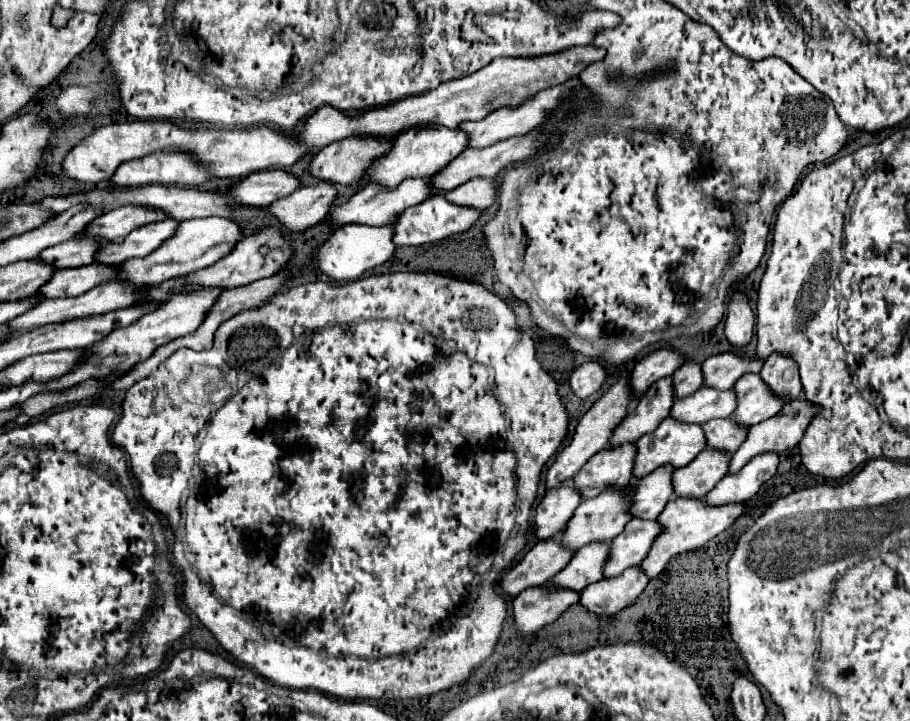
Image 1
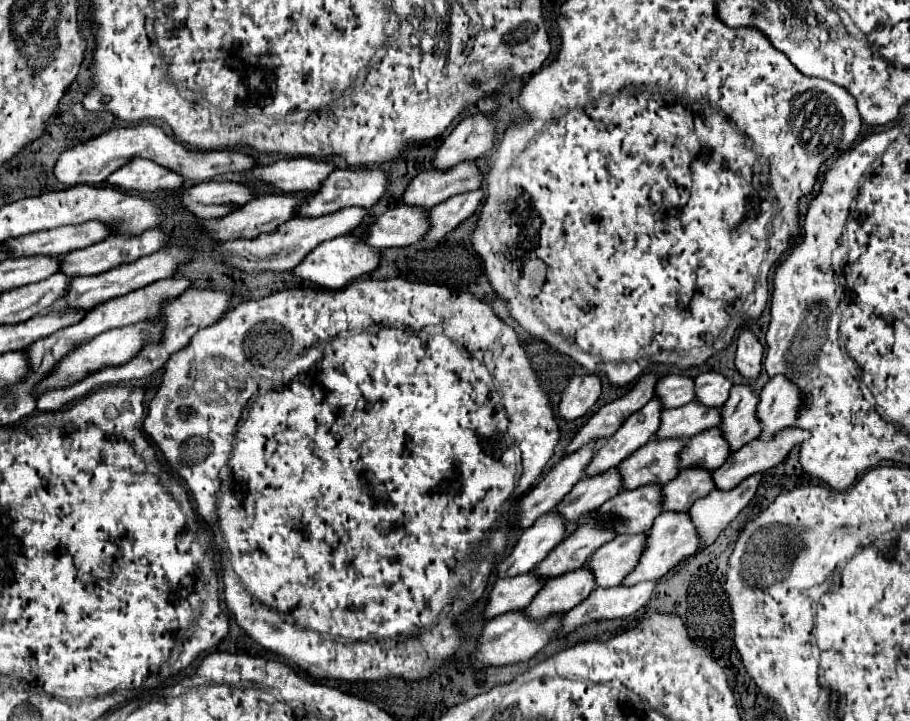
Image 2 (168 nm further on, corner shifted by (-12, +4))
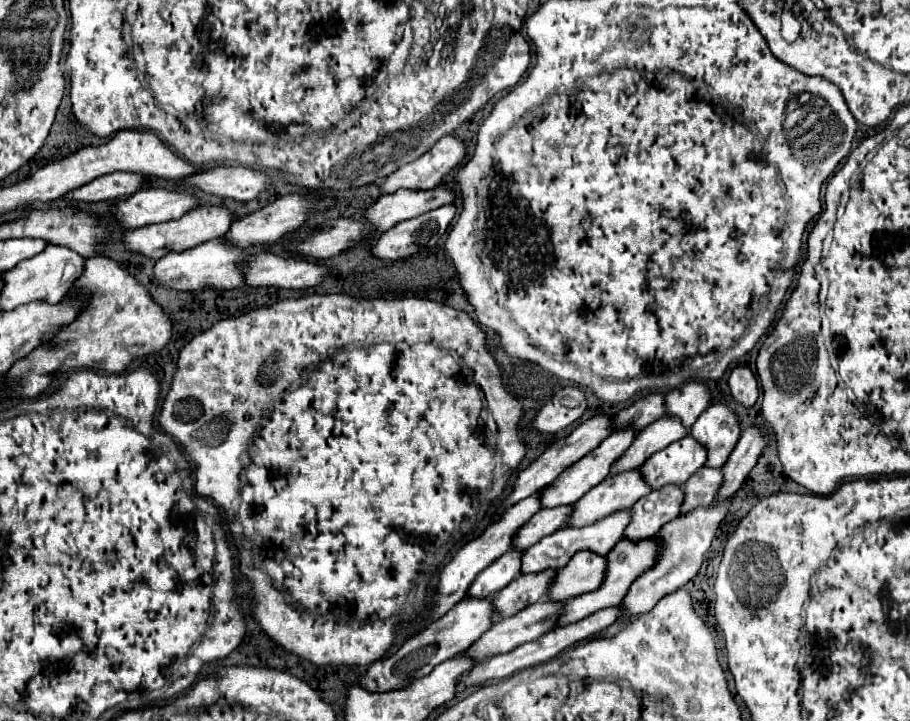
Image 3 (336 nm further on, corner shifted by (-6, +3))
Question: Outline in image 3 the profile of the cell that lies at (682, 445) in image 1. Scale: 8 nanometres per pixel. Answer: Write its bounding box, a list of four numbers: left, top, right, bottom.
[563,470,651,528]

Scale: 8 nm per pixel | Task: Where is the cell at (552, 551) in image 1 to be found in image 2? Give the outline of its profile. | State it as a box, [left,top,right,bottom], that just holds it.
[485,571,547,619]

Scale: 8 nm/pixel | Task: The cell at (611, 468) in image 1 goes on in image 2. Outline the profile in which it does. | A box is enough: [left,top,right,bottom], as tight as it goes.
[555,467,621,521]

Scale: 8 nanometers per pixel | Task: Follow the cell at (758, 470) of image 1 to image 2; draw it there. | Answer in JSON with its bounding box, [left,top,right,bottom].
[691,473,763,545]

